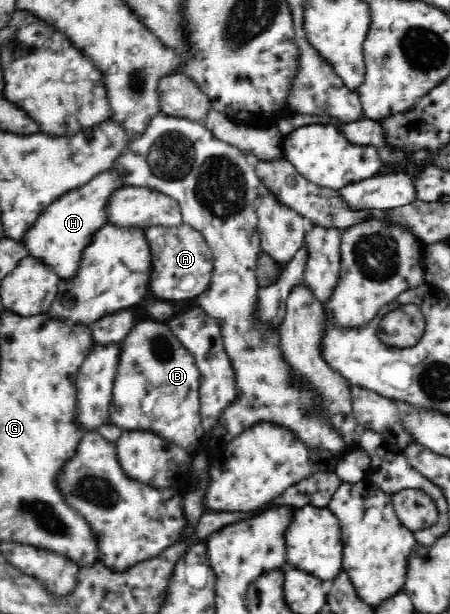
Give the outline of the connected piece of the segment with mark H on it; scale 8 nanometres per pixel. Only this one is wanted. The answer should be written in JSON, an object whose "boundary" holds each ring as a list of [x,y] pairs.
{"boundary":[[[106,170],[96,175],[82,187],[62,195],[49,206],[32,230],[21,240],[29,254],[49,266],[60,281],[74,281],[83,263],[84,249],[92,243],[92,235],[109,224],[109,206],[113,194],[124,187],[118,170]]]}

